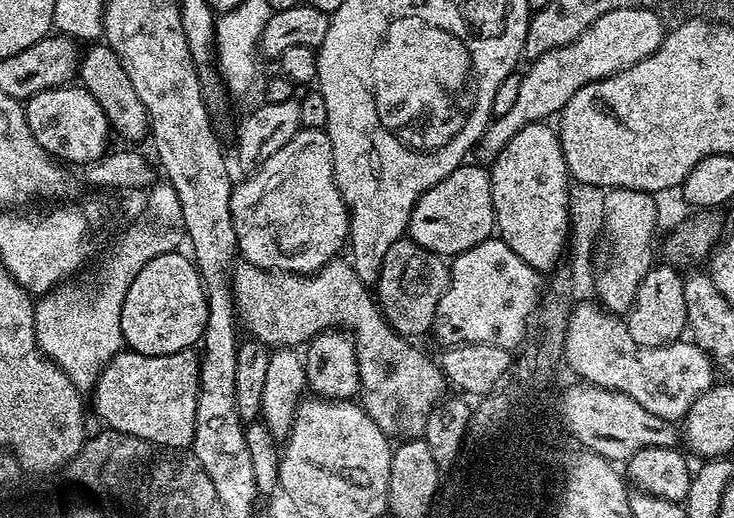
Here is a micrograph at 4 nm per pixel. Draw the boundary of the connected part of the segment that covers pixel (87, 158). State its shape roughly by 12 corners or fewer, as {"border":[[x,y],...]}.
{"border":[[83,86],[24,104],[30,134],[68,166],[109,151],[102,106]]}

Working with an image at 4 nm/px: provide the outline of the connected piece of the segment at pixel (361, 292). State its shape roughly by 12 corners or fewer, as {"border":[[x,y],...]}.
{"border":[[347,259],[310,276],[250,263],[232,300],[275,350],[343,330],[364,413],[423,437],[446,388]]}

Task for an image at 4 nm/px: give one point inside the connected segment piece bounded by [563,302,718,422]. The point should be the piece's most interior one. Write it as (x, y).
(667, 381)

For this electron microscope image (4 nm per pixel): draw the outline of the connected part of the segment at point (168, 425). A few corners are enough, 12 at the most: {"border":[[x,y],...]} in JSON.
{"border":[[122,350],[90,404],[115,432],[184,450],[200,358]]}

